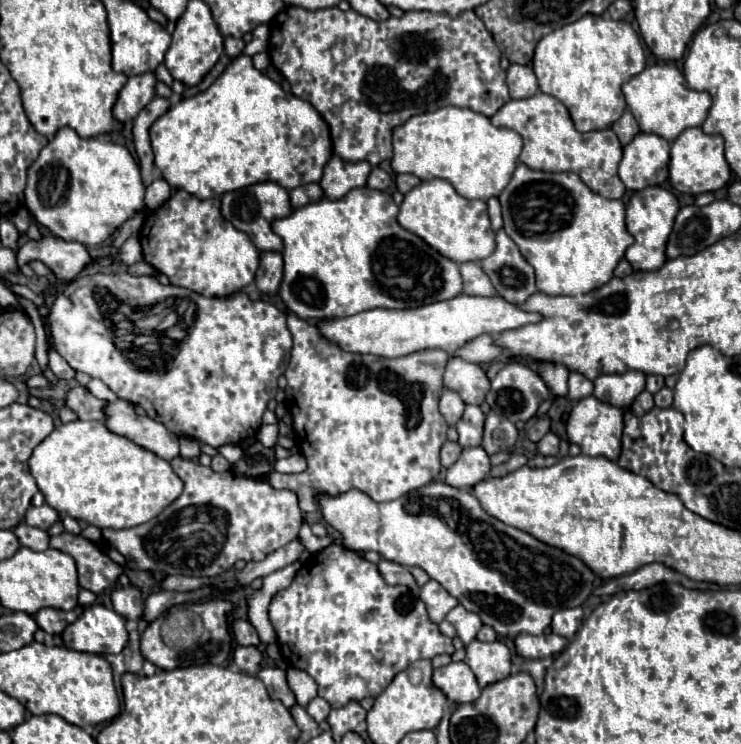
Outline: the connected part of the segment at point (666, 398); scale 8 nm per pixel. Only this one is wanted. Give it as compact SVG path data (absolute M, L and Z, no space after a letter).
M662 387L662 389L654 395L654 403L656 403L656 407L672 407L672 389Z

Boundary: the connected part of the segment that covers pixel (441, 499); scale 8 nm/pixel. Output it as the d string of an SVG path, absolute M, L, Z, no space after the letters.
M432 481L388 503L376 503L366 493L352 489L338 497L320 497L320 511L324 519L340 531L344 547L352 551L376 551L382 559L404 567L424 569L430 579L436 579L460 601L460 605L478 613L484 625L490 625L504 637L516 637L518 633L542 633L558 609L580 607L592 593L594 573L582 559L490 517L470 489L456 489L448 483Z

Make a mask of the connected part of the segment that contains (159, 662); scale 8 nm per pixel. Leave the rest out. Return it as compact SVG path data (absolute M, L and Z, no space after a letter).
M162 617L152 621L142 633L142 639L140 639L142 655L144 659L150 659L150 663L154 663L158 669L176 669L178 659L174 651L168 645L164 645L160 637L160 625L162 625Z

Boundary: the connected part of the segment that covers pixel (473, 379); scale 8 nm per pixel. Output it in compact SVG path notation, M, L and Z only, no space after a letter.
M450 357L444 373L444 387L458 391L464 403L482 405L490 389L490 381L484 369L480 369L478 365L468 363L460 357Z

